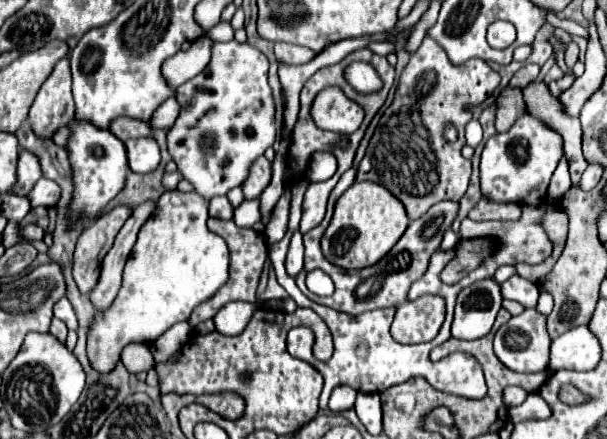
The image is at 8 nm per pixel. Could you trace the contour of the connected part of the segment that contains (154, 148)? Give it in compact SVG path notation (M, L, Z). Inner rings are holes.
M153 138L127 140L125 148L127 148L127 162L129 162L131 172L149 174L149 172L157 170L159 162L161 162L161 152Z

